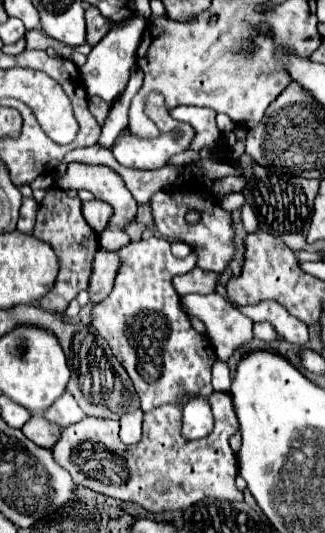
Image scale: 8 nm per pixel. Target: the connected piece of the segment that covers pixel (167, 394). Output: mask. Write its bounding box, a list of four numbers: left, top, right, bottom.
[92,236,216,440]

